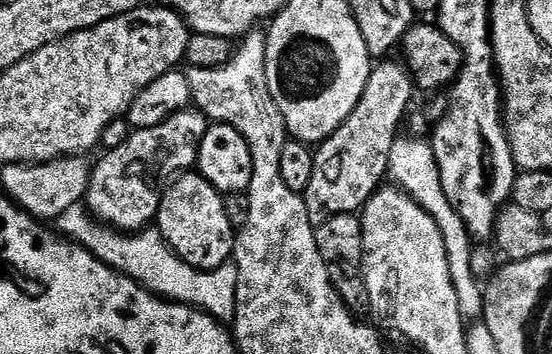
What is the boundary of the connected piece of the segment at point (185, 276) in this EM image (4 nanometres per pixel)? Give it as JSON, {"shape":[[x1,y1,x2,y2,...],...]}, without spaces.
{"shape":[[79,203,68,207,64,215,56,222,56,229,68,241,75,241,80,247,100,259,108,267,112,267,125,277,131,277,144,289,158,294,163,299,177,301,184,305,192,305,209,313,220,322,230,323,234,320,234,304,236,303,236,283,238,282,238,266,227,263,218,269,193,269,183,261,158,232,157,228,147,227,141,231,119,231,102,224,95,219,85,204]]}

